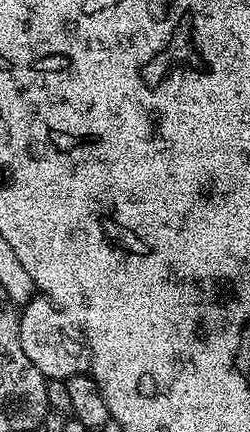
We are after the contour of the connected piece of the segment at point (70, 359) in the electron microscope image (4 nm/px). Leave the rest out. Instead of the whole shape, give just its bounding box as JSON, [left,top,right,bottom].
[18,298,90,382]

